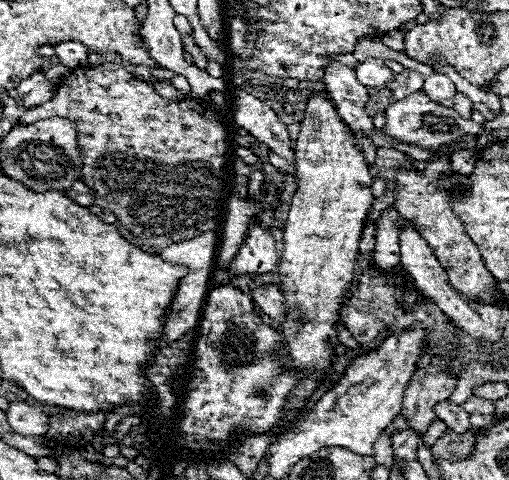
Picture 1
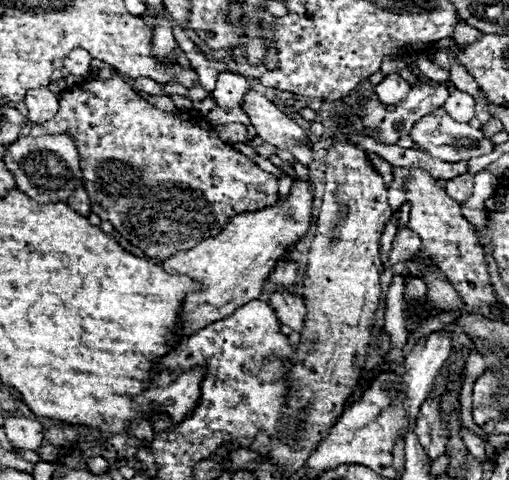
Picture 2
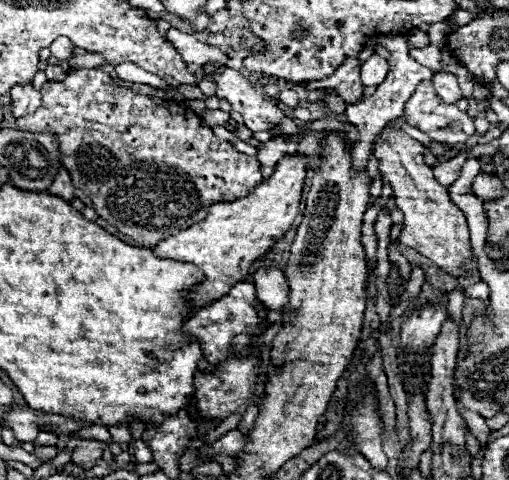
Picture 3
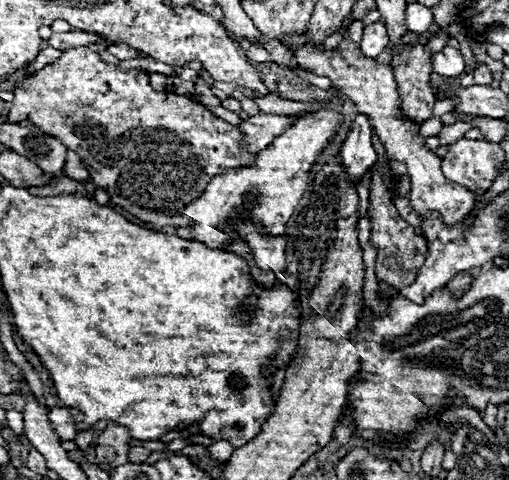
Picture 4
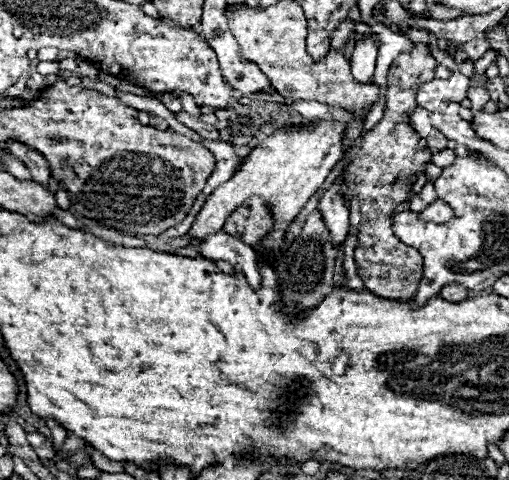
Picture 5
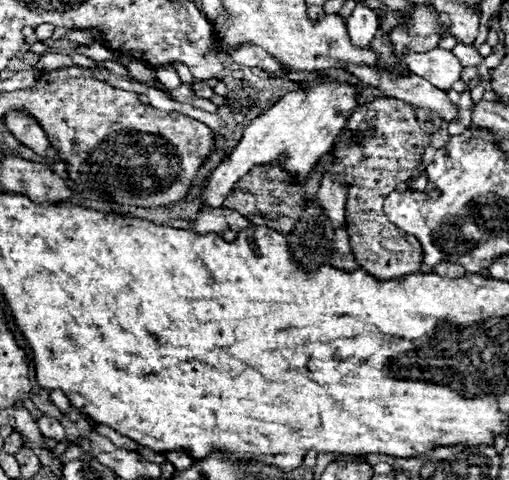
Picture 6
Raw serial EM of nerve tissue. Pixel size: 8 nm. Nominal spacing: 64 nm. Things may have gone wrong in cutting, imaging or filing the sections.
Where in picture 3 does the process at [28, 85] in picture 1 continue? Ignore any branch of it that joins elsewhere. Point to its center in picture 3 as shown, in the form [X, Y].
[27, 100]

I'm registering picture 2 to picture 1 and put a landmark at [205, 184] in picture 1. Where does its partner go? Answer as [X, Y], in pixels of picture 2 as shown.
[197, 196]

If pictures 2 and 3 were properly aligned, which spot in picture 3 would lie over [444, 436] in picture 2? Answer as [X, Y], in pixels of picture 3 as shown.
[436, 418]

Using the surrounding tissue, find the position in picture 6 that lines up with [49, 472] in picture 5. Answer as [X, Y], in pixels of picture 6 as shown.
[57, 451]

